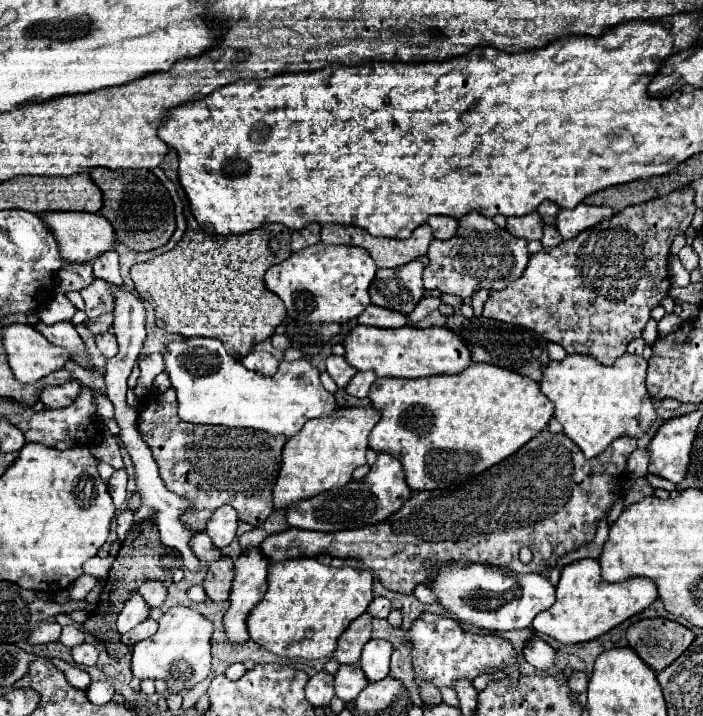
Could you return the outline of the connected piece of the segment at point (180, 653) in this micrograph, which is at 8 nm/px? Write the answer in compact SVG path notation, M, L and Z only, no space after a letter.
M174 605L158 621L154 637L132 647L132 673L138 679L164 679L172 691L192 689L210 673L210 641L212 623L194 609Z

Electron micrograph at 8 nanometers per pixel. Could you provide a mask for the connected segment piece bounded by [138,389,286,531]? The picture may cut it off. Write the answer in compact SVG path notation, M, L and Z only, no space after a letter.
M174 389L146 399L138 417L138 429L158 463L164 485L194 503L192 513L188 513L188 525L192 525L192 529L204 531L206 521L222 505L232 505L238 511L238 519L254 527L262 525L274 511L272 489L282 463L284 435L274 437L254 429L188 425L178 419Z

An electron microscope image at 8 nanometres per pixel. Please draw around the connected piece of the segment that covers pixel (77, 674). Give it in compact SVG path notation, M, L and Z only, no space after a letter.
M52 659L52 663L54 663L60 671L64 671L66 677L68 677L68 681L70 681L72 685L76 685L78 689L86 689L86 687L90 685L90 675L88 675L86 671L78 669L78 667L72 667L72 665L68 665L68 663L60 661L60 659Z

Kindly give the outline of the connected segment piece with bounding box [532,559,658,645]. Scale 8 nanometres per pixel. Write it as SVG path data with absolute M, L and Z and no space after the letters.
M580 559L562 569L562 577L556 587L556 603L544 613L536 615L536 619L532 621L532 629L564 645L586 643L614 629L628 617L642 613L646 607L650 607L656 601L656 597L658 597L658 587L652 579L636 577L636 579L626 579L622 583L608 583L602 579L598 559Z

